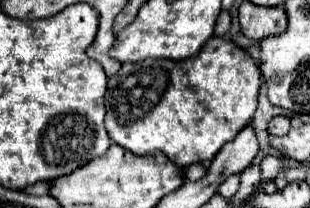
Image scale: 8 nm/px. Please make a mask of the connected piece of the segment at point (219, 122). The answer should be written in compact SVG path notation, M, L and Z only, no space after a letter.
M213 36L205 42L201 52L189 60L147 58L133 64L123 64L117 74L107 80L105 92L105 128L111 140L133 154L147 154L161 150L173 164L189 166L207 160L207 154L217 154L223 144L231 142L253 118L257 110L257 96L261 86L261 72L255 60L227 38Z

